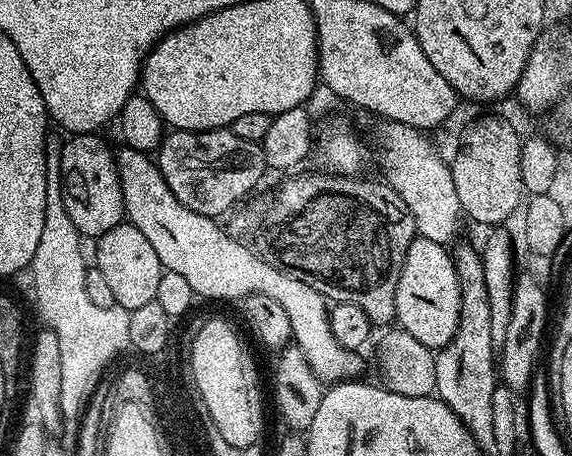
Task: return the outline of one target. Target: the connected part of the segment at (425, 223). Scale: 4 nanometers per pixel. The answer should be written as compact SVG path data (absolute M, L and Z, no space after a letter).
M389 122L384 125L383 156L387 159L386 179L391 189L399 195L403 207L413 214L415 231L444 246L459 232L459 218L464 215L459 205L457 189L448 161L431 153L431 144L418 128L407 128L403 124Z

